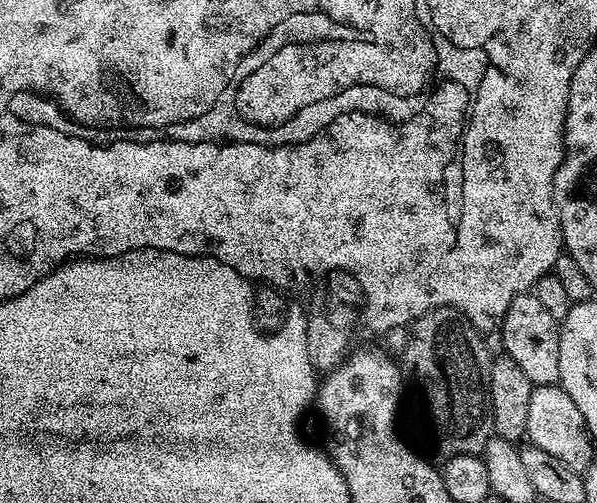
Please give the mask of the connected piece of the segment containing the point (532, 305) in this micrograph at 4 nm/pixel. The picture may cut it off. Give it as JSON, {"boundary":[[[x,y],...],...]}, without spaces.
{"boundary":[[[533,291],[521,292],[512,298],[512,306],[500,325],[501,351],[524,370],[531,385],[558,384],[560,381],[560,322],[548,314],[548,309],[534,297]]]}

